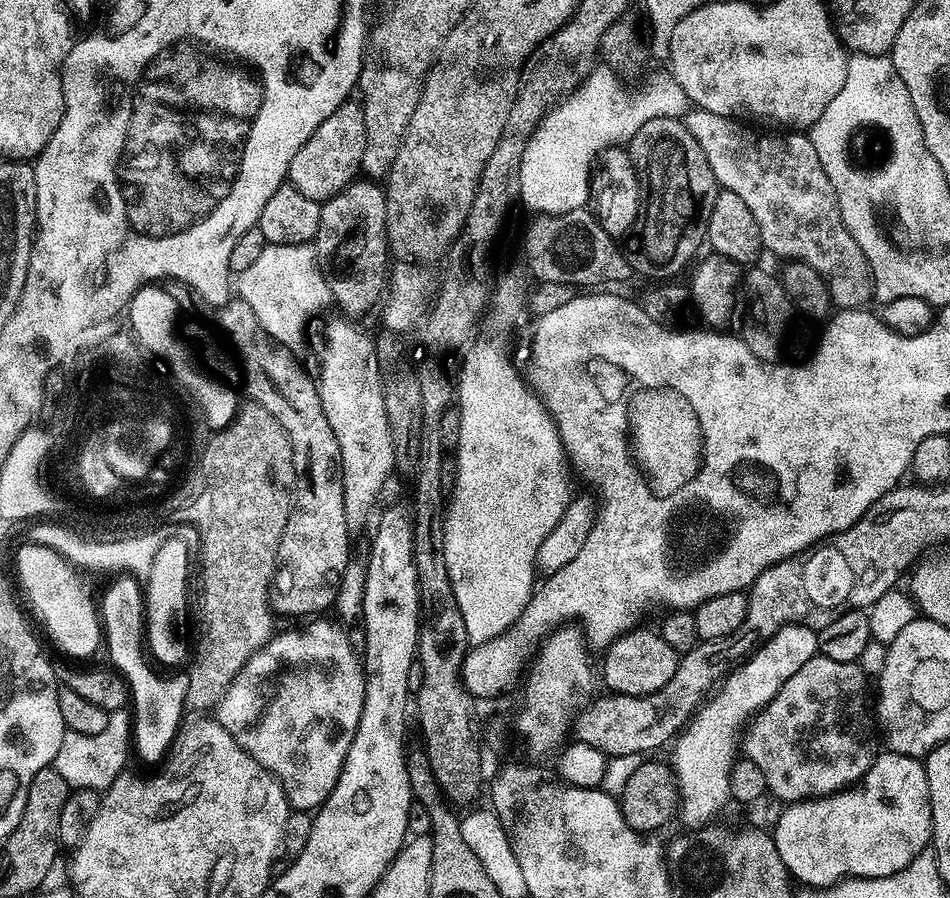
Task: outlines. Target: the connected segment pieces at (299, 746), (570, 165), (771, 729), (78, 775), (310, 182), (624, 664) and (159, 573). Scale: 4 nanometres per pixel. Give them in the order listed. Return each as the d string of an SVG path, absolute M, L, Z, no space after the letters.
M316 618L301 632L273 635L246 662L214 709L214 718L255 760L276 775L288 796L289 805L312 812L326 802L334 790L346 754L354 742L364 705L364 666L356 656L343 627Z
M598 66L541 122L540 129L530 138L522 154L520 167L519 203L525 204L532 214L556 216L559 212L585 207L588 204L588 181L596 156L603 148L616 141L631 141L632 135L647 120L663 116L680 118L689 111L688 95L675 82L668 82L665 88L636 92L633 96L623 87L627 88L610 67Z
M817 654L802 666L802 670L786 678L782 690L778 690L770 703L751 717L742 752L747 760L760 767L762 774L766 774L766 786L771 795L783 802L810 801L842 792L864 779L878 755L878 721L870 692L868 696L868 683L869 677L859 663L834 662L834 658Z
M127 711L109 712L106 727L99 734L74 734L65 731L62 746L58 746L58 754L54 767L62 778L66 778L69 789L85 788L91 792L103 793L125 771L130 756L130 741L133 739L132 725Z
M346 102L310 134L310 138L294 154L290 162L287 183L298 189L306 198L323 202L338 194L357 179L362 168L362 154L366 150L366 118L359 103Z
M637 626L627 632L621 633L616 640L611 641L603 649L604 652L604 680L602 676L602 684L605 684L609 693L617 696L649 696L658 690L662 690L662 686L666 686L666 682L670 682L670 677L674 675L678 653L671 648L668 643L662 639L659 631L643 626Z
M174 535L168 536L153 559L151 574L144 588L146 646L149 655L153 655L166 666L176 666L188 656L186 642L180 636L180 630L186 620L189 558L187 542Z

